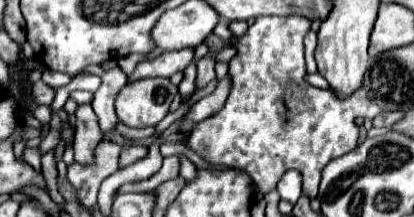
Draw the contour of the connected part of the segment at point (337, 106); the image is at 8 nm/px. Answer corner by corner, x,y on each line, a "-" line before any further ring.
257,17
249,31
237,39
235,49
237,55
229,61
229,73
233,79
231,93
223,105
223,109
197,123
191,129
185,145
193,149
205,163
213,167
229,167
247,171
257,185
257,189
267,195
275,189
279,175
296,169
303,175
303,193
309,199
317,197
321,171
323,167
357,147
359,129
355,125
355,117
367,115
369,119
369,97
363,89
355,91
347,99
337,99
331,89
315,89
303,81
305,75
305,59
303,59
303,37
307,35
311,21
307,17

